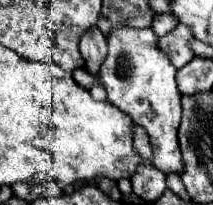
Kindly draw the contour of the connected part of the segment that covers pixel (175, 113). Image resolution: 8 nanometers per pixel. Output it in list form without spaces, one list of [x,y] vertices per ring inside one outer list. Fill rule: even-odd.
[[[129,26],[115,28],[113,36],[107,38],[109,54],[101,66],[99,78],[107,90],[107,102],[127,114],[135,124],[139,124],[151,142],[153,160],[151,166],[163,174],[181,174],[181,150],[177,142],[177,130],[181,124],[181,94],[177,92],[173,64],[169,58],[155,48],[157,36],[151,28],[135,30]]]

